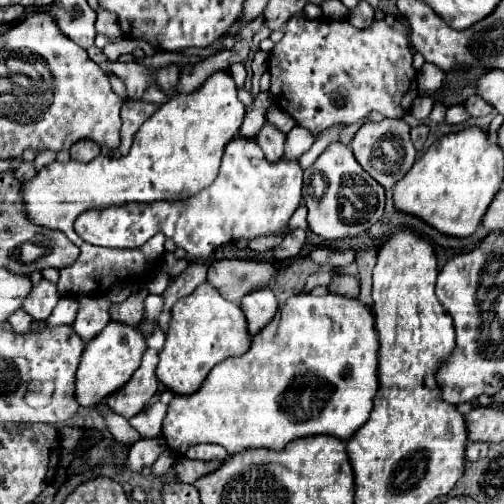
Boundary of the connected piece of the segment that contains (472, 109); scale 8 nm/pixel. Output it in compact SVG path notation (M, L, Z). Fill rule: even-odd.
M471 96L467 102L465 102L465 108L471 116L487 116L493 112L493 106L487 104L485 100L481 100L479 96Z

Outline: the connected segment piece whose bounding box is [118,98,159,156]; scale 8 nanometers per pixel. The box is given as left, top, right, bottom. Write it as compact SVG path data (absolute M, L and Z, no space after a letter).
M127 98L125 104L121 106L121 120L123 126L120 129L120 146L119 154L126 156L129 153L133 142L133 134L139 130L139 126L157 110L157 104L143 102L143 100L131 100Z

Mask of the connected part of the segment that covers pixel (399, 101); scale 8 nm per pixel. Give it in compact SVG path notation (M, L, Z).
M295 14L295 16L287 22L283 40L277 42L275 48L273 48L271 54L269 54L269 74L271 74L271 90L269 90L269 94L271 94L273 102L275 102L279 108L283 108L287 114L291 114L291 116L295 118L295 122L297 122L299 126L307 128L313 136L319 136L323 130L327 130L327 128L333 126L333 124L353 124L353 122L365 118L369 112L381 112L381 114L385 114L385 116L389 116L389 118L399 118L399 116L403 116L403 114L409 112L407 108L409 108L409 104L413 102L413 98L417 96L417 90L415 90L415 76L417 76L417 72L411 68L413 54L411 54L411 50L409 50L409 40L407 40L409 36L407 36L407 32L409 32L409 30L407 30L407 26L405 26L405 20L401 20L401 18L397 18L393 26L387 26L385 20L375 20L375 22L371 24L371 28L367 28L367 30L357 30L357 28L351 26L347 20L327 20L327 18L309 20L309 18L305 18L303 14Z

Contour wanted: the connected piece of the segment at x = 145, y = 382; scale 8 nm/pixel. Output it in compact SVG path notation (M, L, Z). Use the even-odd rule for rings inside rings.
M147 350L143 356L141 366L135 370L135 374L131 376L131 380L117 390L115 394L111 394L107 398L107 406L123 416L123 418L133 418L135 414L139 414L149 400L153 398L153 394L157 392L157 376L155 376L155 366L157 366L157 350Z

